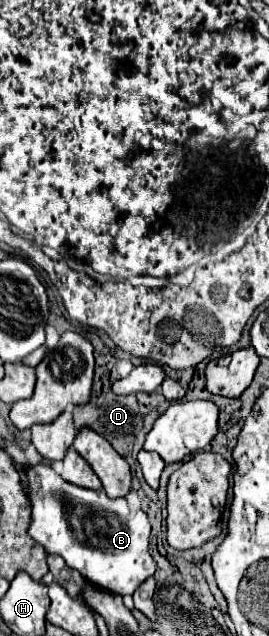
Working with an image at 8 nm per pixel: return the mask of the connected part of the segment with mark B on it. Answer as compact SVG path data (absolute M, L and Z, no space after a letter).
M45 464L25 468L25 474L31 486L31 504L33 504L29 534L49 554L61 556L67 562L67 566L75 568L87 582L121 596L133 594L149 576L155 574L155 562L149 554L151 524L145 512L141 510L131 512L125 498L111 500L103 490L95 492L73 484L65 484L65 480L59 474L55 474L51 466L45 466Z

